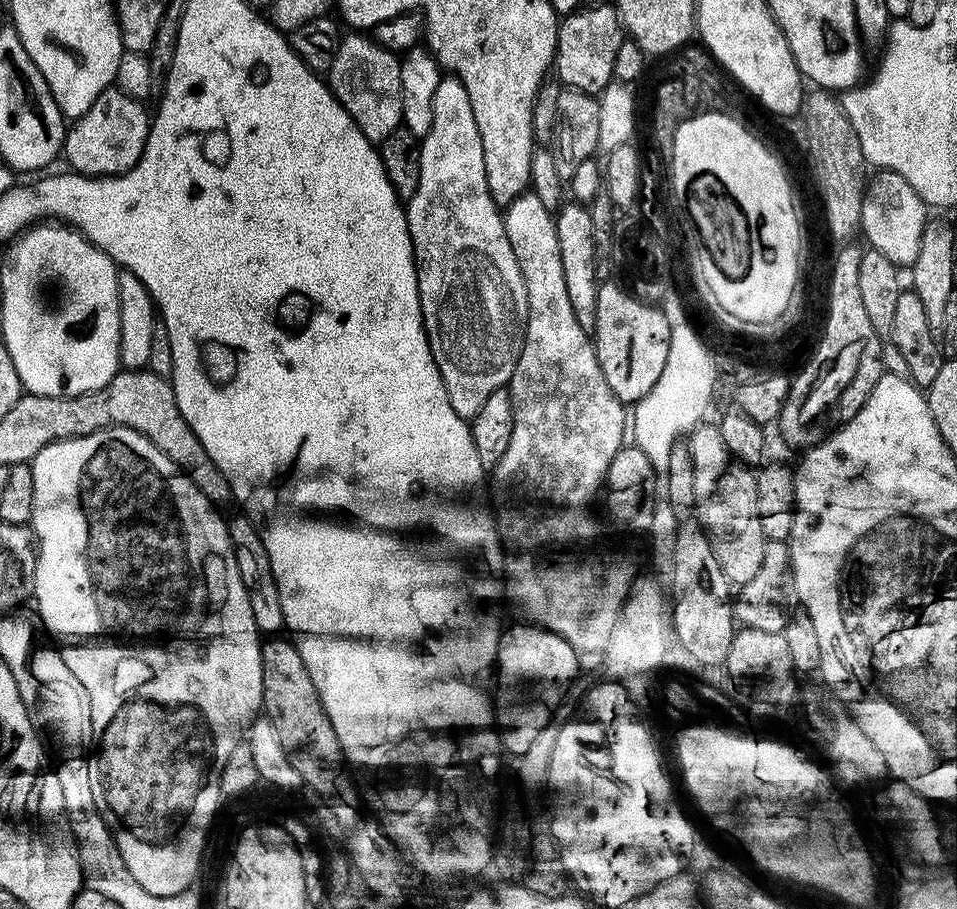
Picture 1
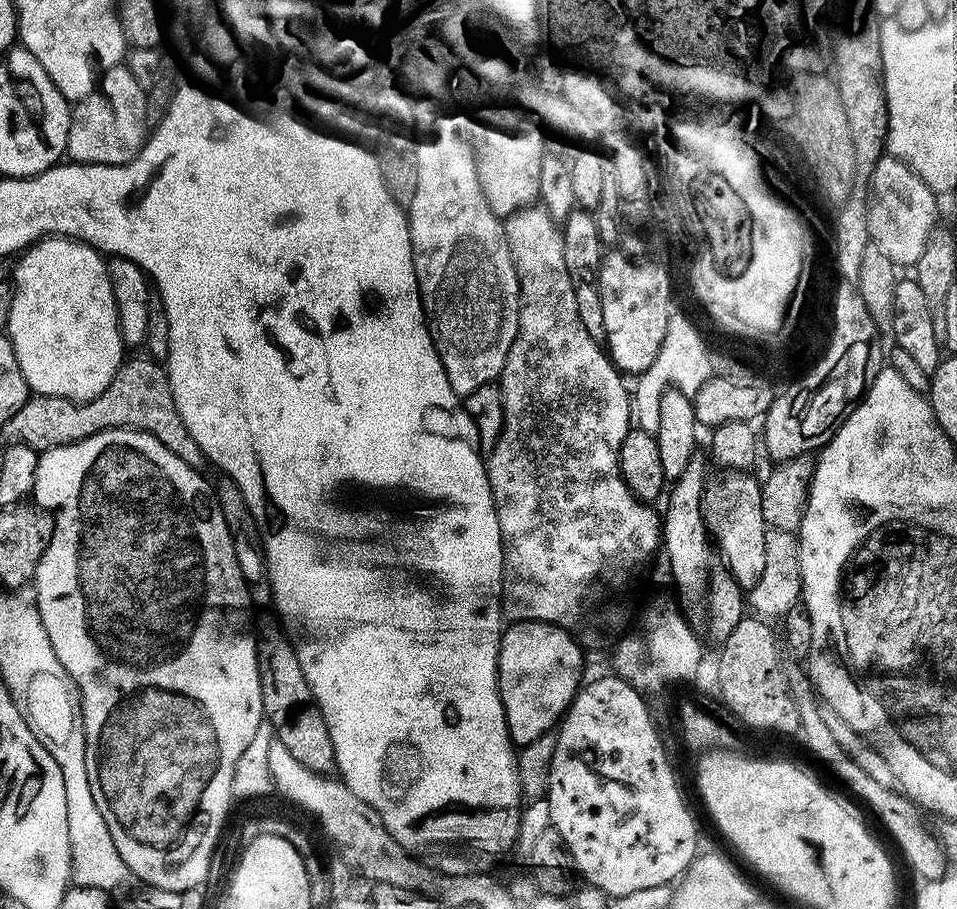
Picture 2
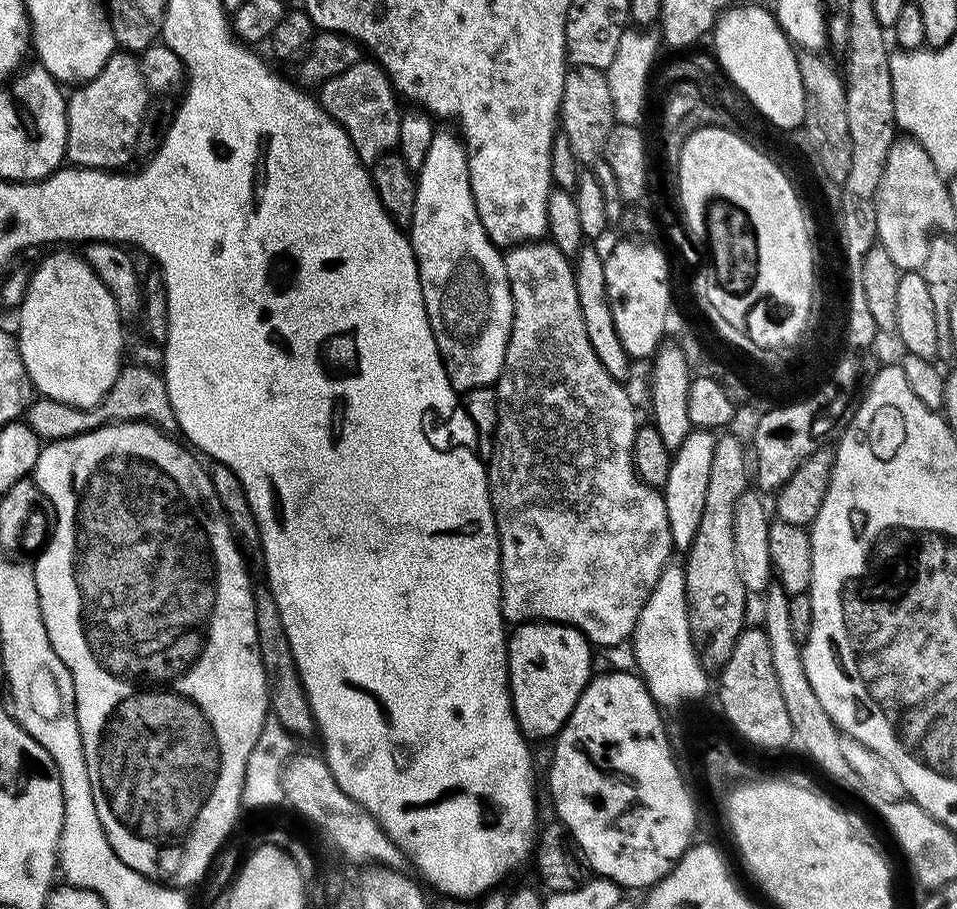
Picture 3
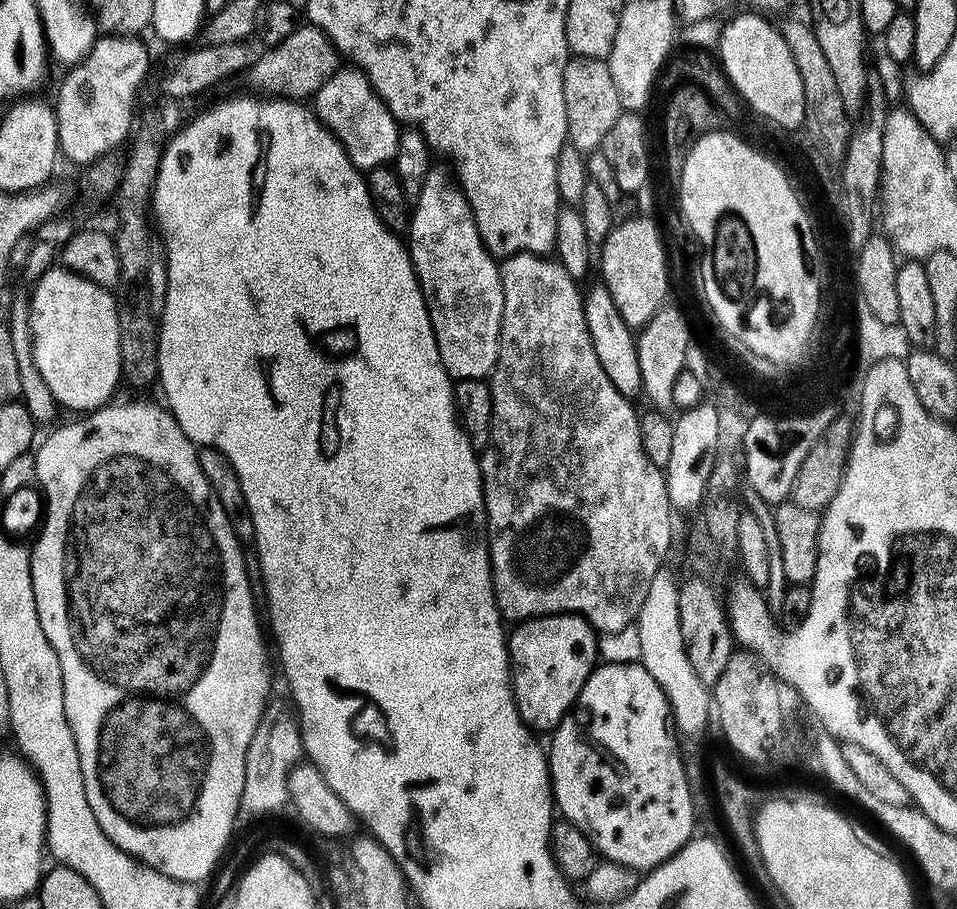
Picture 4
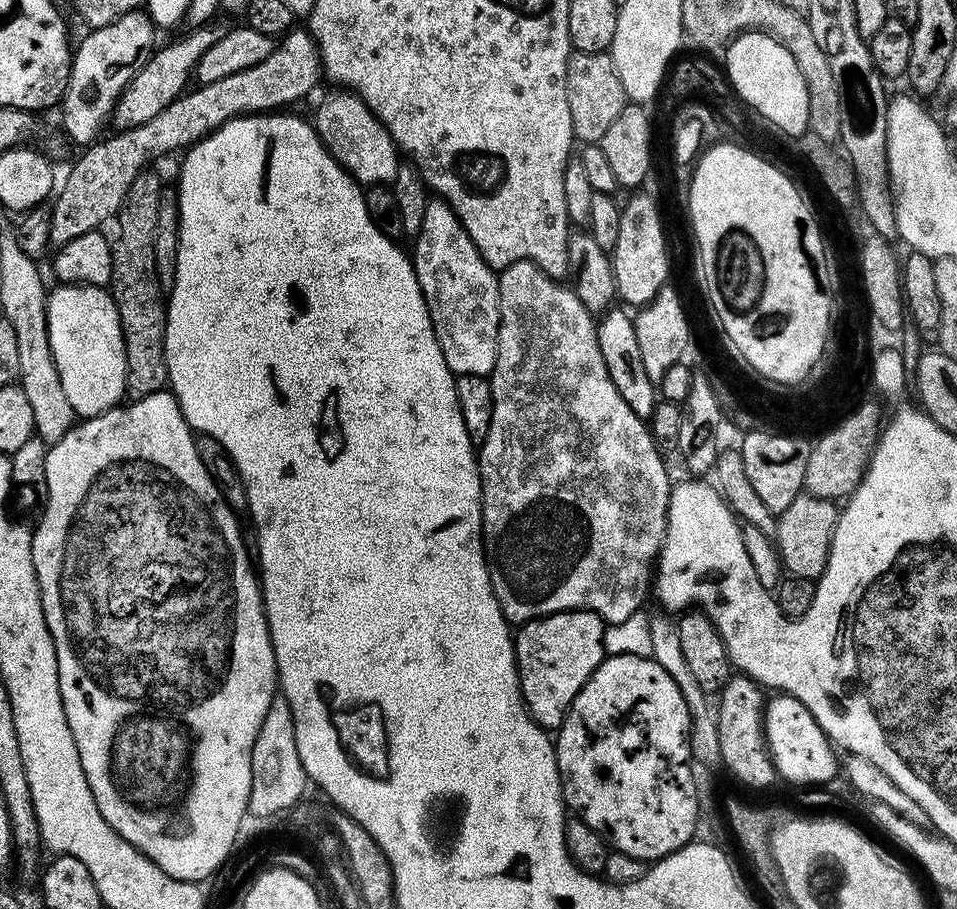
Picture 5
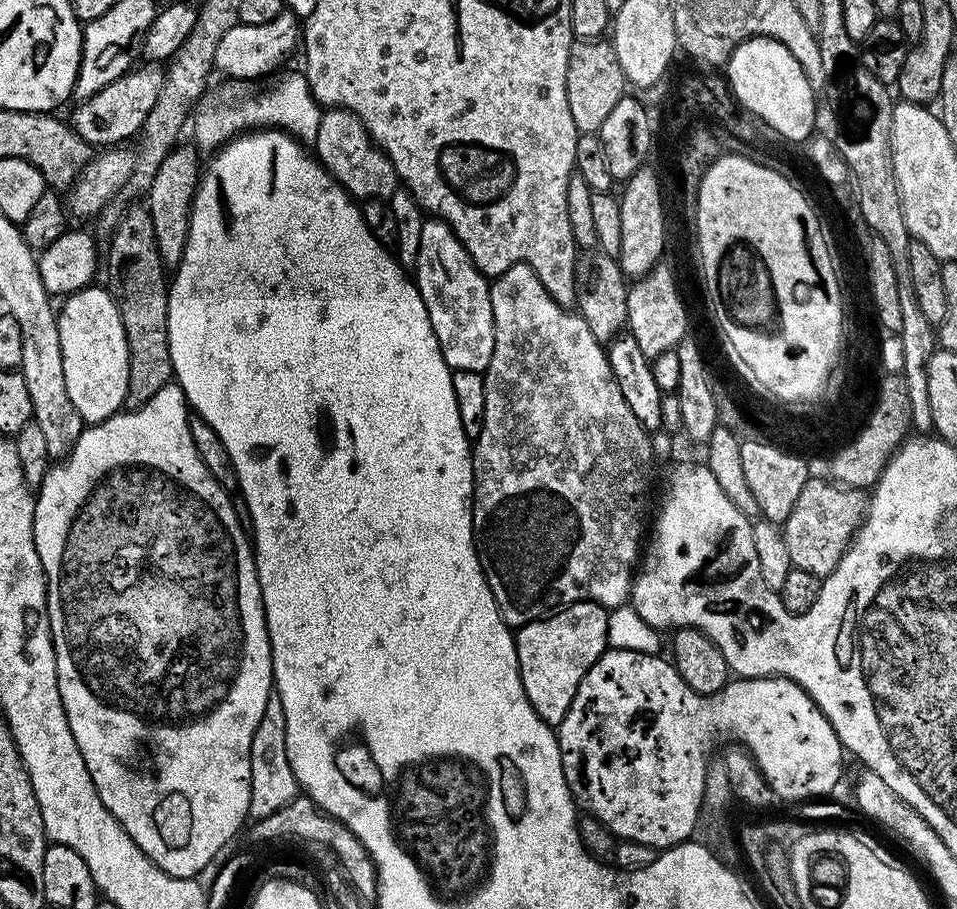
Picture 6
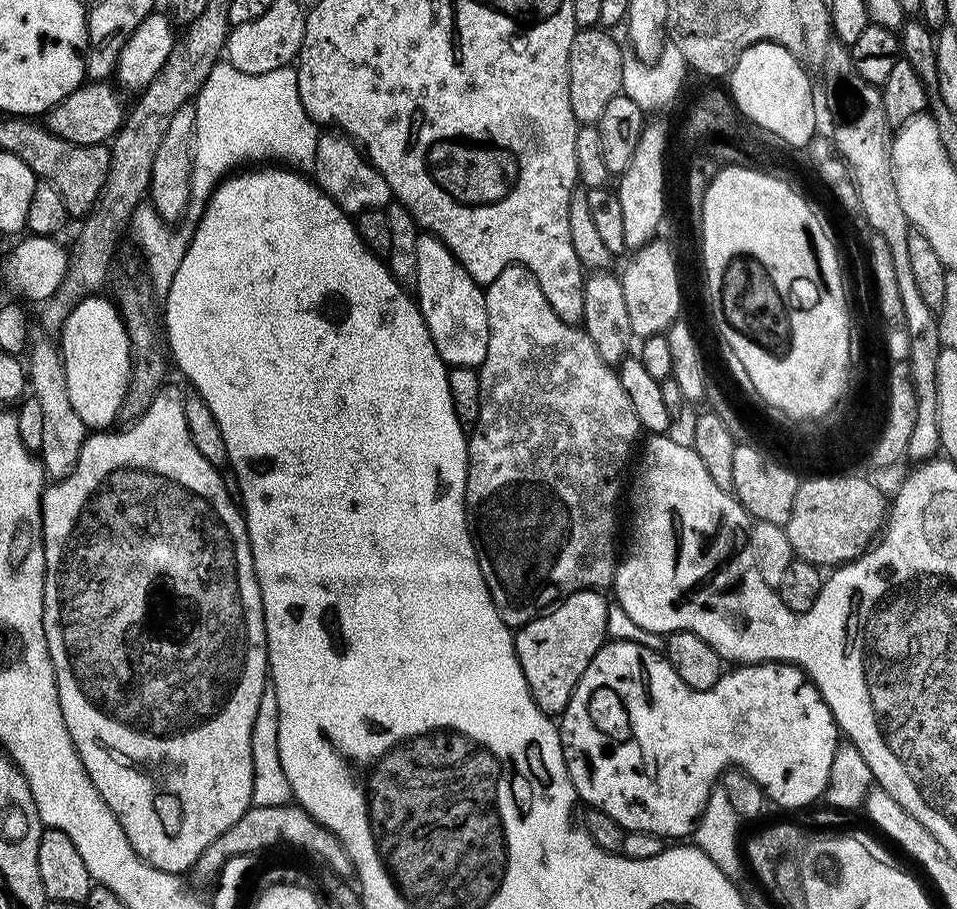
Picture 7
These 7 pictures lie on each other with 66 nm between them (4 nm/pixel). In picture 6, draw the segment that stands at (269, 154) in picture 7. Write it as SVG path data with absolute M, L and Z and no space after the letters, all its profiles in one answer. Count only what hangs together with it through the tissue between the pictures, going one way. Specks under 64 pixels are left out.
M303 74L284 76L273 88L256 92L253 96L240 96L237 100L207 100L199 105L195 113L196 136L200 139L201 149L219 149L229 140L249 130L279 130L301 142L315 141L318 134L322 108L312 96L308 79Z

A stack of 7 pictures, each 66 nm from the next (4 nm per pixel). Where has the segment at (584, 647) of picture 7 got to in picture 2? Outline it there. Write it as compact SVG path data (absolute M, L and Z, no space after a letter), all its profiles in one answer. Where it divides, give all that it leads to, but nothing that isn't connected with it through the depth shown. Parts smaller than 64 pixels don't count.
M514 624L503 633L504 642L504 705L508 708L508 717L512 730L521 745L528 746L535 740L547 741L560 727L560 723L572 709L572 701L580 693L589 679L588 660L585 649L579 640L560 628L557 624Z

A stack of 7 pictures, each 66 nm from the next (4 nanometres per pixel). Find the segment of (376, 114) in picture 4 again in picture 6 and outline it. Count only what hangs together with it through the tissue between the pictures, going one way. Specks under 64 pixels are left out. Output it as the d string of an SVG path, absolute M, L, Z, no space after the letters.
M330 108L321 115L314 141L314 155L324 169L357 201L391 201L398 187L398 177L384 149L378 148L366 126L354 112L345 108Z

